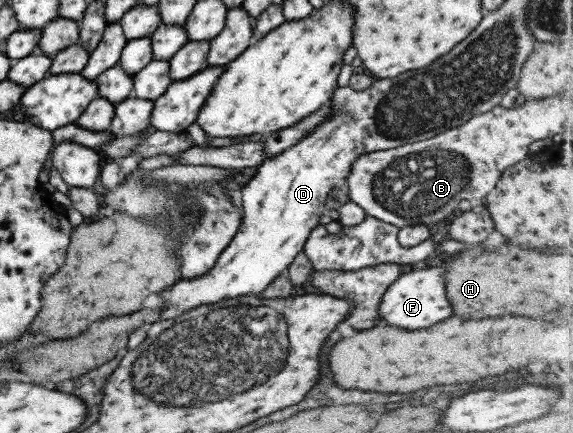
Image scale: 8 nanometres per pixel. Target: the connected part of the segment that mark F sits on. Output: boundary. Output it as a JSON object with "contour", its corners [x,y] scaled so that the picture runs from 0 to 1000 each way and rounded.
{"contour":[[[742,617],[733,626],[709,621],[682,654],[663,686],[660,704],[660,727],[677,746],[695,760],[740,760],[747,751],[757,751],[771,737],[778,737],[789,718],[782,709],[778,681],[775,681],[775,649],[768,640],[771,621],[768,617]]]}

